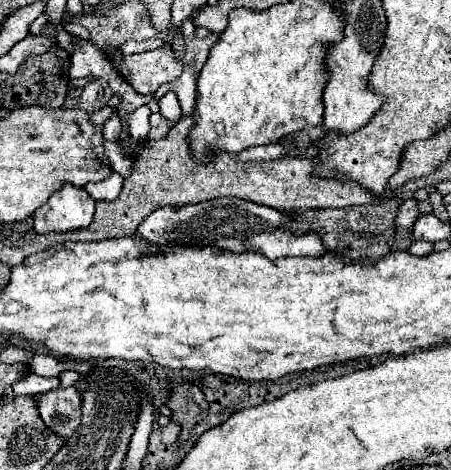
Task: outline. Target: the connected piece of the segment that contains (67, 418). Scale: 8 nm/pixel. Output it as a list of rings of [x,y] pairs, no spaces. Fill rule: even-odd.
[[[74,386],[38,394],[36,408],[44,424],[62,438],[70,438],[74,430],[80,426],[82,398]]]

